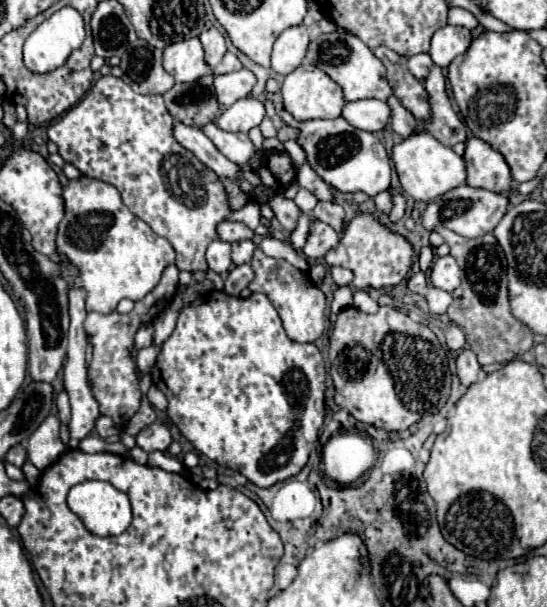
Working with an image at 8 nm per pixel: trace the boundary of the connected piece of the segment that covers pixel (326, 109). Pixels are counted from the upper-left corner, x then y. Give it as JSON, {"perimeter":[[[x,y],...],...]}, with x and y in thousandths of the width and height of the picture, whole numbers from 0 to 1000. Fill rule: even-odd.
{"perimeter":[[[548,105],[534,122],[527,122],[516,135],[516,161],[519,178],[541,194],[541,198],[574,198],[574,194],[618,194],[625,188],[625,178],[633,171],[625,145],[581,109],[574,105]]]}

